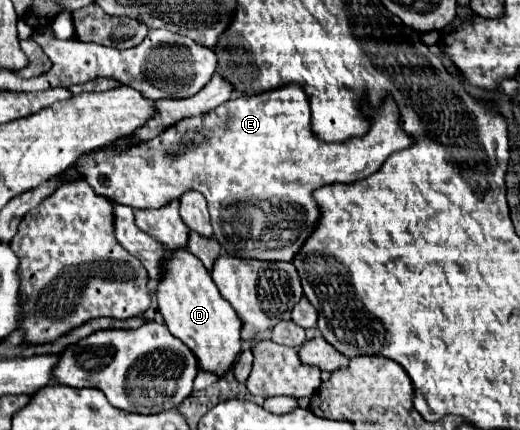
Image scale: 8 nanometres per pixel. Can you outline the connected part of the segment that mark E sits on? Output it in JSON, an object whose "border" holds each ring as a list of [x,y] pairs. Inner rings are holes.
{"border":[[[286,85],[256,97],[234,99],[212,109],[212,113],[204,117],[182,119],[172,125],[172,129],[166,129],[162,135],[144,143],[132,143],[132,139],[122,137],[116,143],[80,155],[74,167],[84,175],[84,181],[98,195],[130,205],[134,209],[162,207],[168,201],[178,199],[184,191],[196,189],[208,201],[214,239],[222,245],[224,253],[242,259],[292,261],[296,251],[302,247],[300,243],[304,243],[304,239],[312,233],[318,219],[318,209],[312,199],[314,189],[334,181],[364,179],[376,173],[392,153],[412,145],[412,139],[400,129],[396,113],[396,105],[392,103],[392,99],[388,99],[372,117],[368,135],[364,135],[362,139],[328,145],[318,141],[310,131],[310,105],[304,89],[300,85]],[[258,231],[266,231],[264,241],[258,239]]]}

